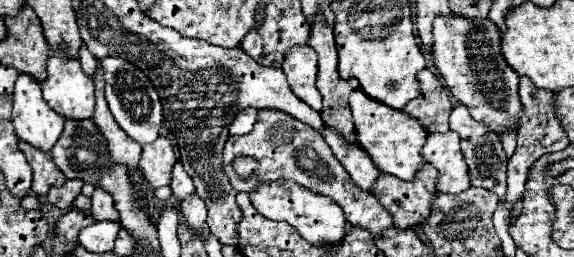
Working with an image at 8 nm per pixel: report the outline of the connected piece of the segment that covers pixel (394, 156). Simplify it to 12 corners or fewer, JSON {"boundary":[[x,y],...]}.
{"boundary":[[350,93],[356,141],[380,173],[426,165],[414,117]]}

